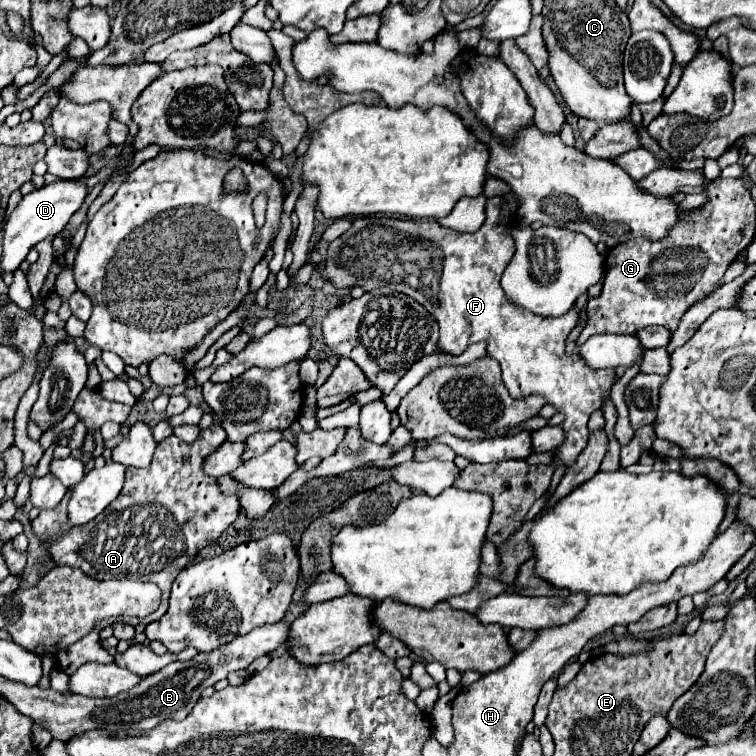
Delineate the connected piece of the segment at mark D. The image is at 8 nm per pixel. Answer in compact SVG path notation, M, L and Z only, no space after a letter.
M82 178L76 180L54 180L52 184L42 186L40 190L34 190L26 194L20 204L14 208L14 212L8 216L4 226L4 256L2 256L2 270L14 272L20 262L26 258L28 250L36 246L40 240L48 236L58 236L62 228L68 224L70 216L84 204L88 196L88 186Z

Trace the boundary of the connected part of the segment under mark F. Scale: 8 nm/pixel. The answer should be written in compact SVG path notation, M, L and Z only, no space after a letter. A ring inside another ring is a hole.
M488 198L486 202L486 222L474 234L460 234L454 230L442 228L438 222L430 220L400 220L400 218L354 218L350 230L346 230L340 238L330 242L326 256L324 278L332 282L336 288L348 286L364 286L372 290L376 286L396 286L398 292L404 292L418 300L438 322L440 340L438 346L450 354L462 354L474 342L486 342L486 356L500 362L502 380L512 398L526 398L532 394L540 394L548 404L556 408L556 412L564 414L566 420L560 424L564 430L564 442L554 448L554 462L558 466L570 468L582 448L588 442L588 418L592 412L600 410L604 400L610 396L610 390L616 382L616 370L594 370L584 364L580 356L566 356L565 341L568 332L576 326L578 310L572 308L568 314L558 318L542 318L532 312L524 312L512 304L504 296L500 288L500 276L508 262L514 256L514 240L506 232L512 220L504 220L500 216L500 198ZM434 270L440 270L440 286L438 298L434 298Z

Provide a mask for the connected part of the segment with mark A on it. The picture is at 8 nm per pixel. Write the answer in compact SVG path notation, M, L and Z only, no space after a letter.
M212 426L208 430L202 430L198 440L192 444L186 444L178 436L168 436L162 440L156 448L156 456L152 458L152 464L148 468L129 467L126 470L126 484L120 492L120 496L94 520L90 520L84 526L72 526L68 520L68 500L70 490L66 492L64 500L58 508L40 512L36 520L32 520L32 532L40 538L42 546L50 552L52 560L58 566L72 566L80 568L88 578L94 580L142 580L142 582L154 582L162 590L162 602L158 612L152 616L139 619L133 618L133 626L142 622L150 624L166 614L168 610L168 596L170 596L170 584L178 576L182 568L188 566L188 562L196 556L196 552L210 542L214 542L238 516L240 512L240 498L236 492L226 494L222 492L216 478L208 476L204 472L206 458L216 452L226 442L226 432L220 426Z

